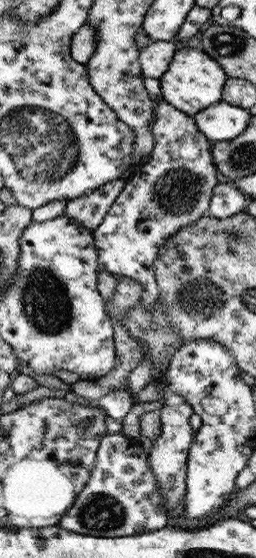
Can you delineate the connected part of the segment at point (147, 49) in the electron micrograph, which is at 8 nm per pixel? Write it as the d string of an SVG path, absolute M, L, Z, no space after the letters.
M151 41L140 49L139 62L142 75L147 78L160 79L169 69L173 56L180 43L173 41Z

